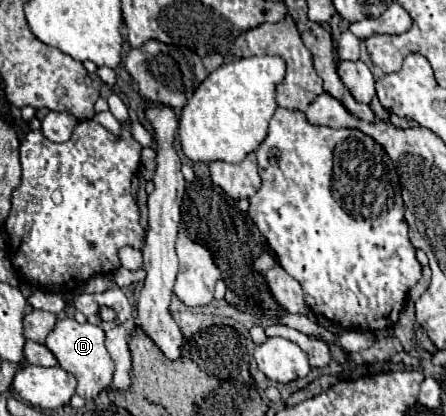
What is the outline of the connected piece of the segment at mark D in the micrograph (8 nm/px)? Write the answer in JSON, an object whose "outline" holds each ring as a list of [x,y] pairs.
{"outline":[[[75,318],[57,320],[53,332],[47,336],[45,346],[53,352],[59,366],[77,378],[77,394],[85,400],[95,400],[113,382],[115,366],[105,348],[105,332],[93,324],[79,324]]]}

